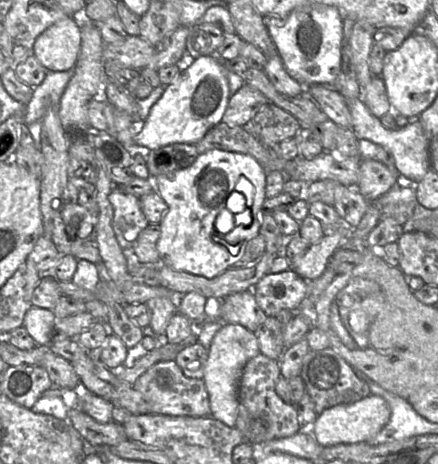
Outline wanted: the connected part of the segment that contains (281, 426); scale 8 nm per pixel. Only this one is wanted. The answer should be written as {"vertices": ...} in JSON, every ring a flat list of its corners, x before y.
{"vertices":[[262,353,251,358,244,366,238,384,238,416,235,427,245,436,247,443,253,446,272,439,292,436,300,432,298,414,294,404,285,403,276,393,275,385,280,376,280,362]]}

